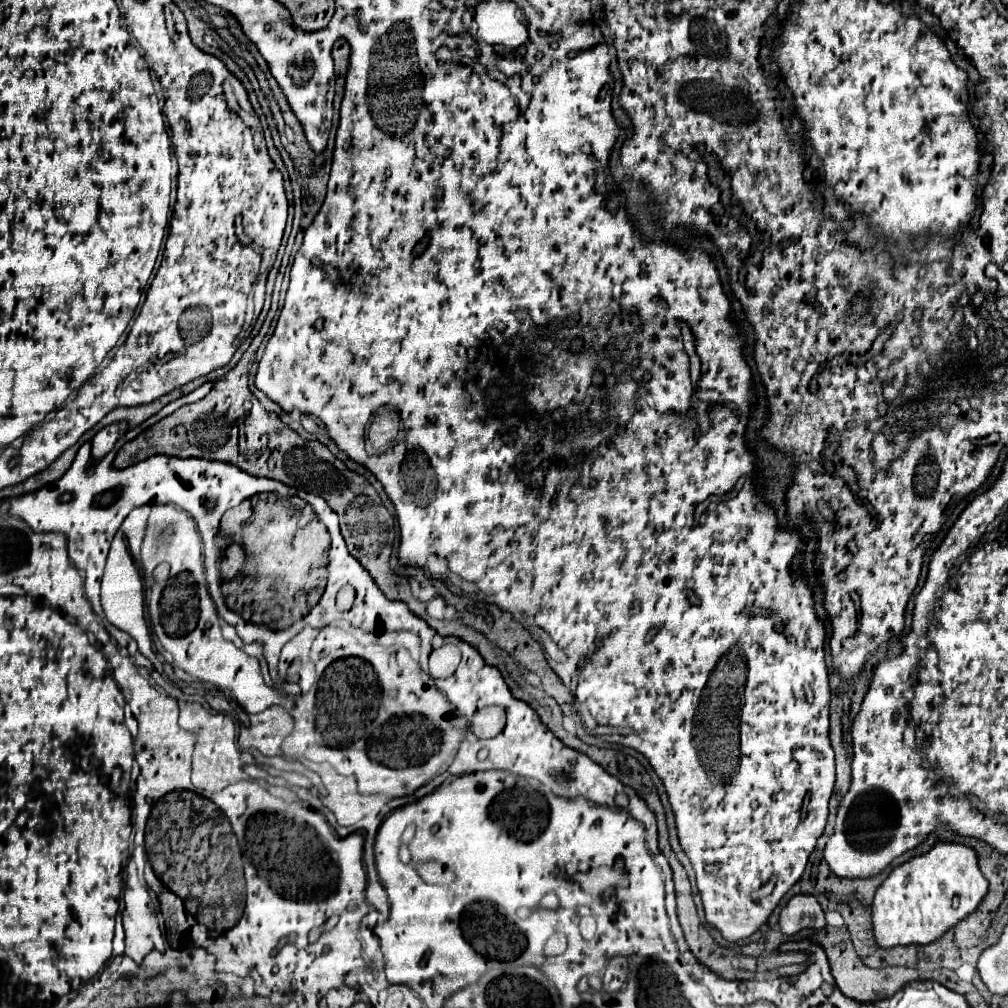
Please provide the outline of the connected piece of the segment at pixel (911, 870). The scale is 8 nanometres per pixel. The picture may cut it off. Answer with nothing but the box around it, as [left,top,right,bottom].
[872,843,988,949]

